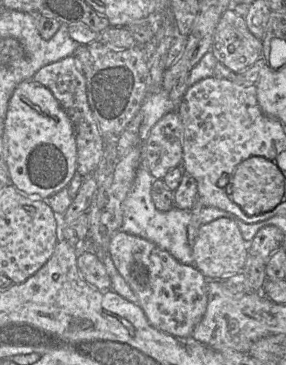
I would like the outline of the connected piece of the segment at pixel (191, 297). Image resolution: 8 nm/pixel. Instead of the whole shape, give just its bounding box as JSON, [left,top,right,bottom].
[107,231,207,338]

